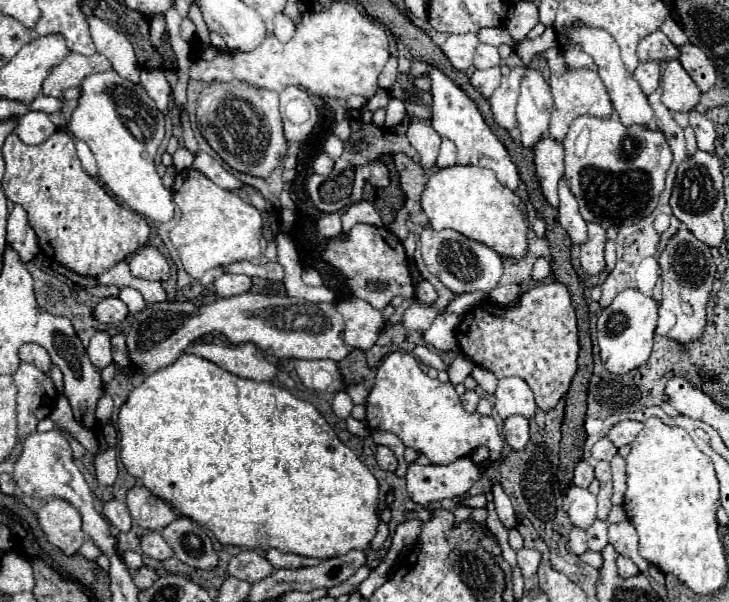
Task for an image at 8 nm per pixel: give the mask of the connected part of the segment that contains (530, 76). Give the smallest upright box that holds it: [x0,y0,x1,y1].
[516,68,552,146]

